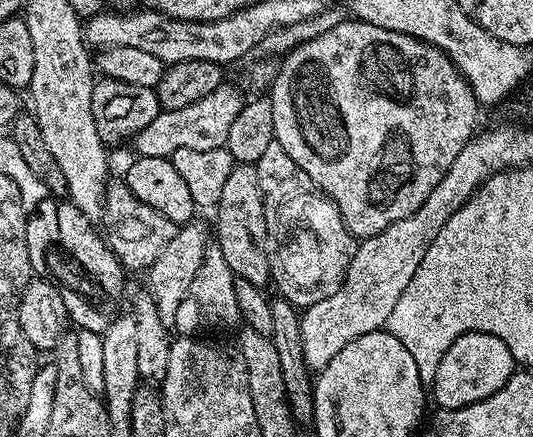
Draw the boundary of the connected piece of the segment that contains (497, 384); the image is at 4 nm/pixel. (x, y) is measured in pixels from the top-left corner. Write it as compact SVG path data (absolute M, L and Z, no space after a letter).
M466 332L449 346L437 368L437 378L431 385L432 399L439 408L463 409L473 402L483 401L497 392L517 370L509 346L493 334Z

